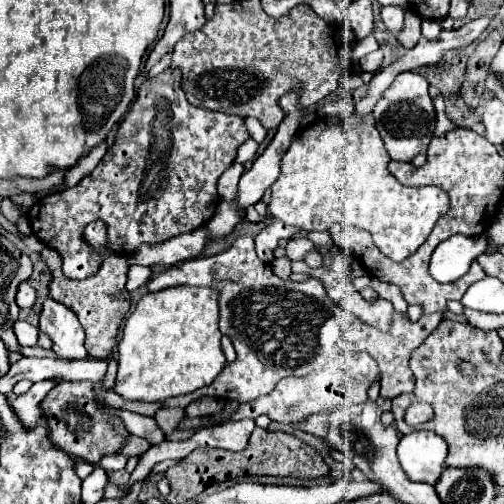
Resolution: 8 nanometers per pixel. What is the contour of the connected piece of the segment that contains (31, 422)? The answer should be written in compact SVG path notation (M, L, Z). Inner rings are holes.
M39 381L25 395L11 399L11 407L17 413L17 417L25 429L27 427L33 429L39 423L39 419L41 419L39 405L45 399L45 395L53 389L53 385L55 385L55 381Z

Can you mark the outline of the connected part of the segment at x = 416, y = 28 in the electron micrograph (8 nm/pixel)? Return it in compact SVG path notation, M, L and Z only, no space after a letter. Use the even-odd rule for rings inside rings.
M407 11L407 15L405 15L405 25L403 25L403 31L399 33L397 41L399 41L403 47L411 49L411 47L415 47L415 43L419 41L419 37L421 37L421 19L419 19L415 13Z

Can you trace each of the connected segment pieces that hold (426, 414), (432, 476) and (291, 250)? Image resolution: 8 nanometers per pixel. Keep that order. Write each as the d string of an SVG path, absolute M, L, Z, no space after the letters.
M413 403L405 413L405 423L415 427L415 425L421 425L421 423L433 419L433 415L435 413L433 413L433 407L429 403Z
M415 431L401 437L397 455L411 481L435 485L445 469L447 443L433 431Z
M291 239L291 241L287 243L285 251L287 251L287 257L289 257L291 261L299 261L299 259L303 259L303 255L309 253L313 247L315 247L315 245L313 245L309 239Z

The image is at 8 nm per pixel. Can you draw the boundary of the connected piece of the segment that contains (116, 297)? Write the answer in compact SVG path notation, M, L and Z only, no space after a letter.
M95 221L91 223L87 229L85 229L85 239L87 243L91 243L97 251L101 253L102 264L101 269L97 271L95 277L91 279L85 279L85 281L71 281L63 275L61 271L61 259L57 255L55 249L51 247L45 247L41 251L41 259L47 263L47 267L51 269L53 273L53 283L51 283L51 299L55 299L57 303L69 307L77 319L81 321L83 329L85 329L85 349L91 357L95 359L107 359L117 343L117 333L119 333L119 325L123 321L123 317L127 315L129 307L131 307L131 299L129 299L129 291L125 289L125 283L127 283L127 271L129 271L129 265L125 261L125 256L117 255L116 253L109 253L105 249L105 225Z

